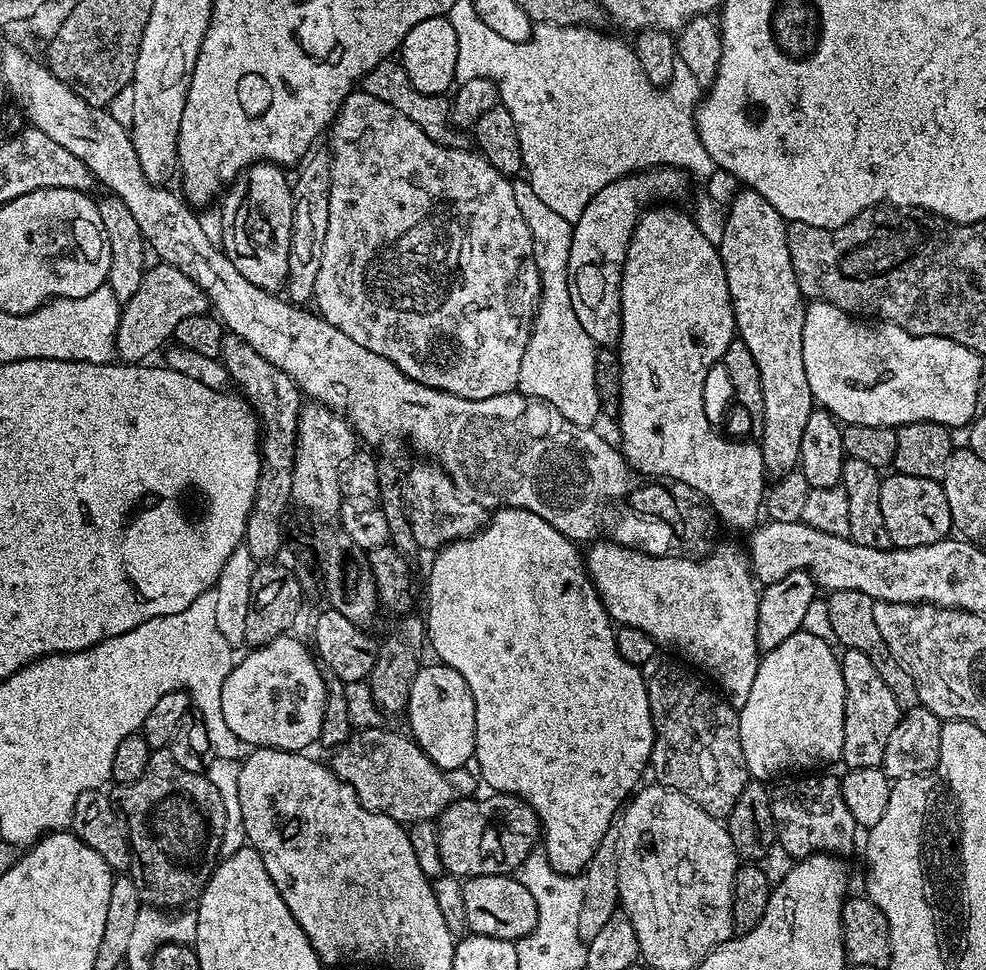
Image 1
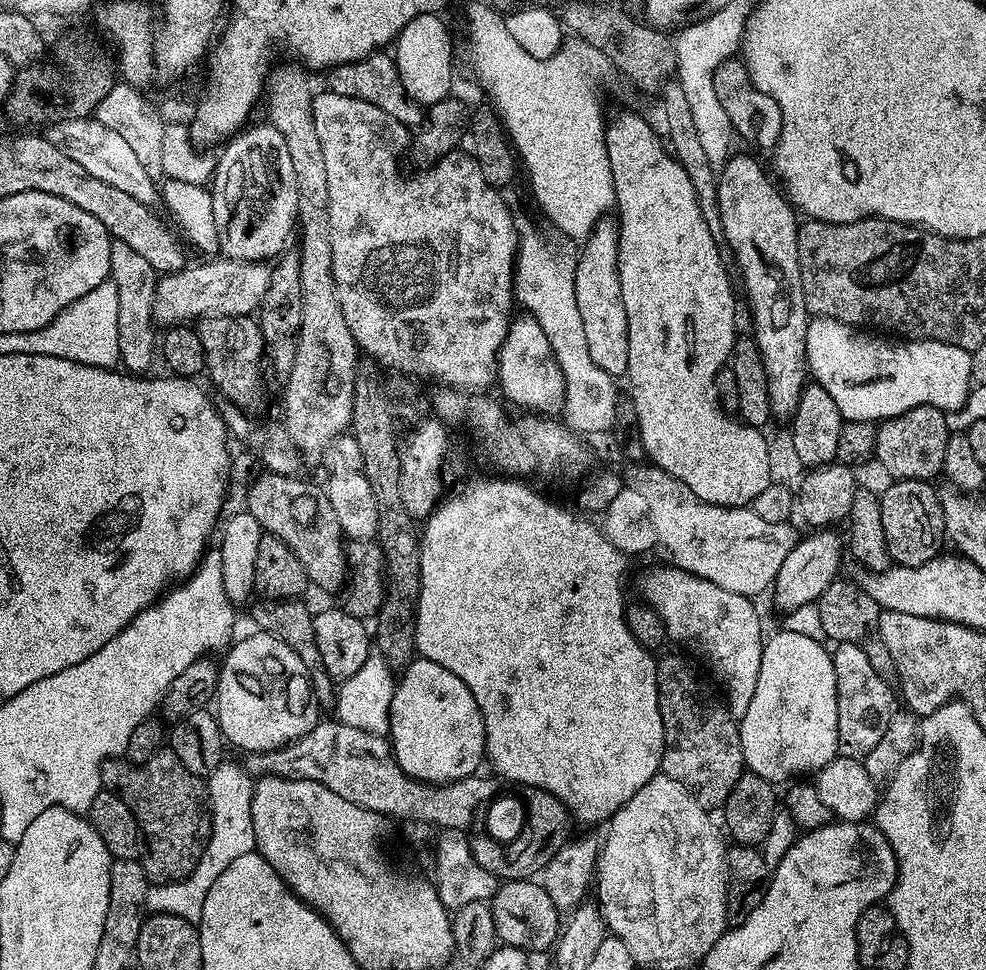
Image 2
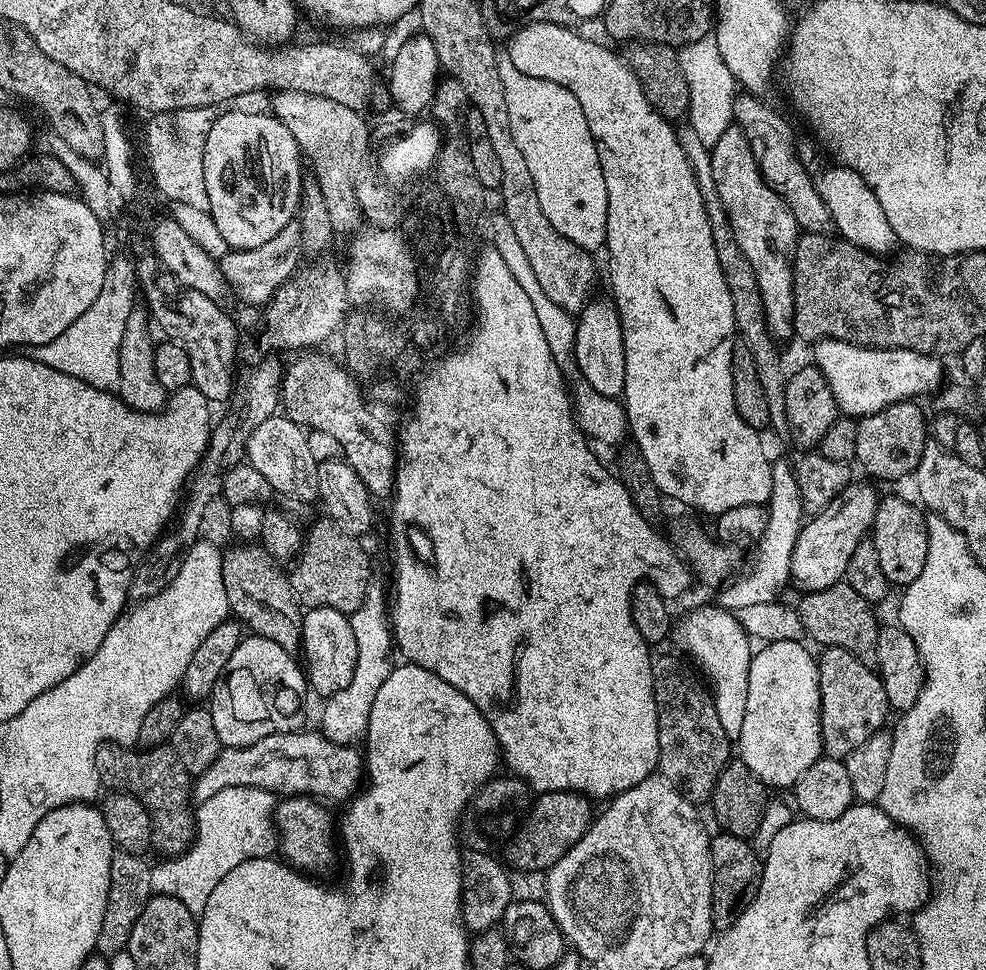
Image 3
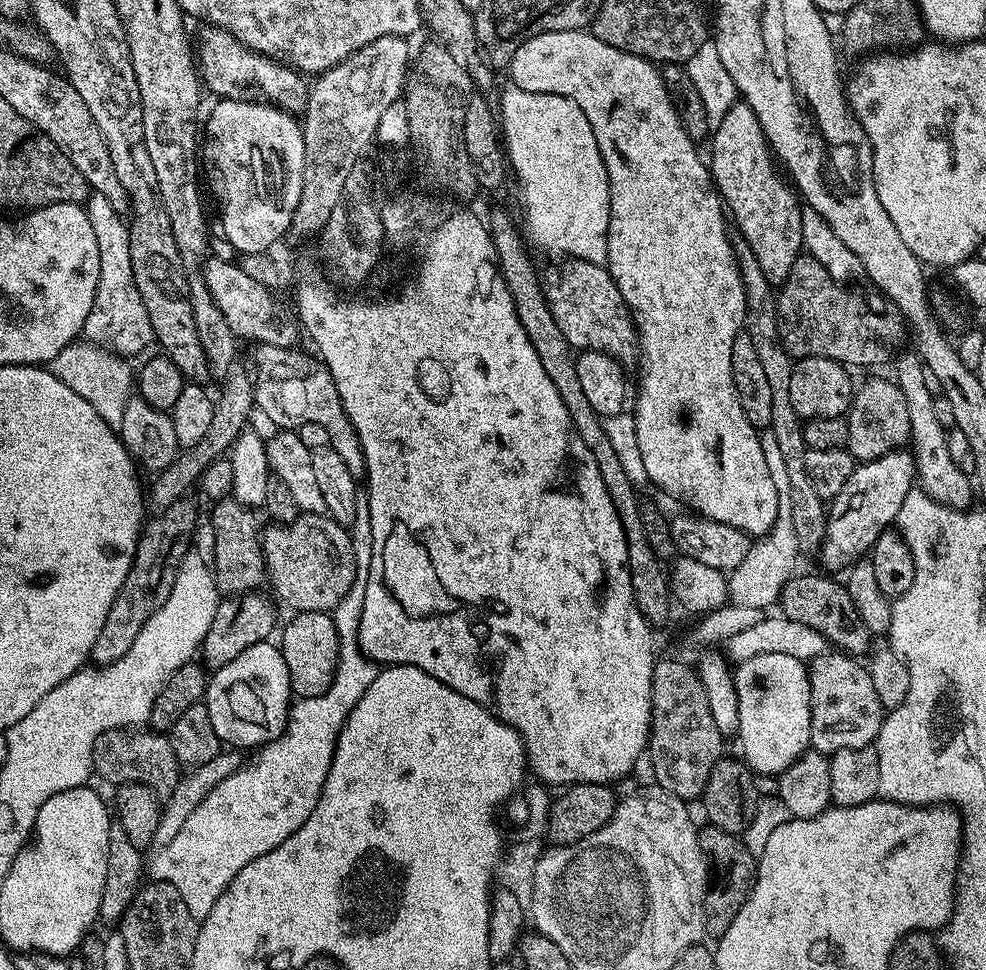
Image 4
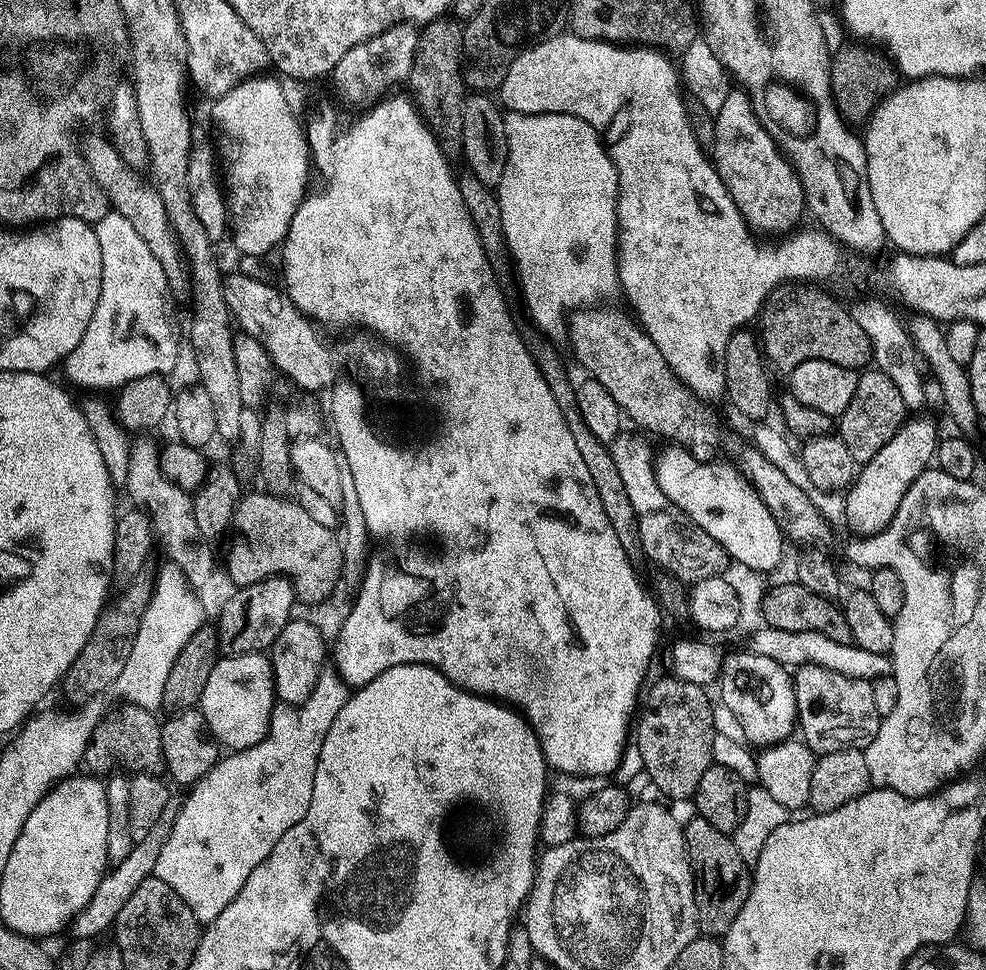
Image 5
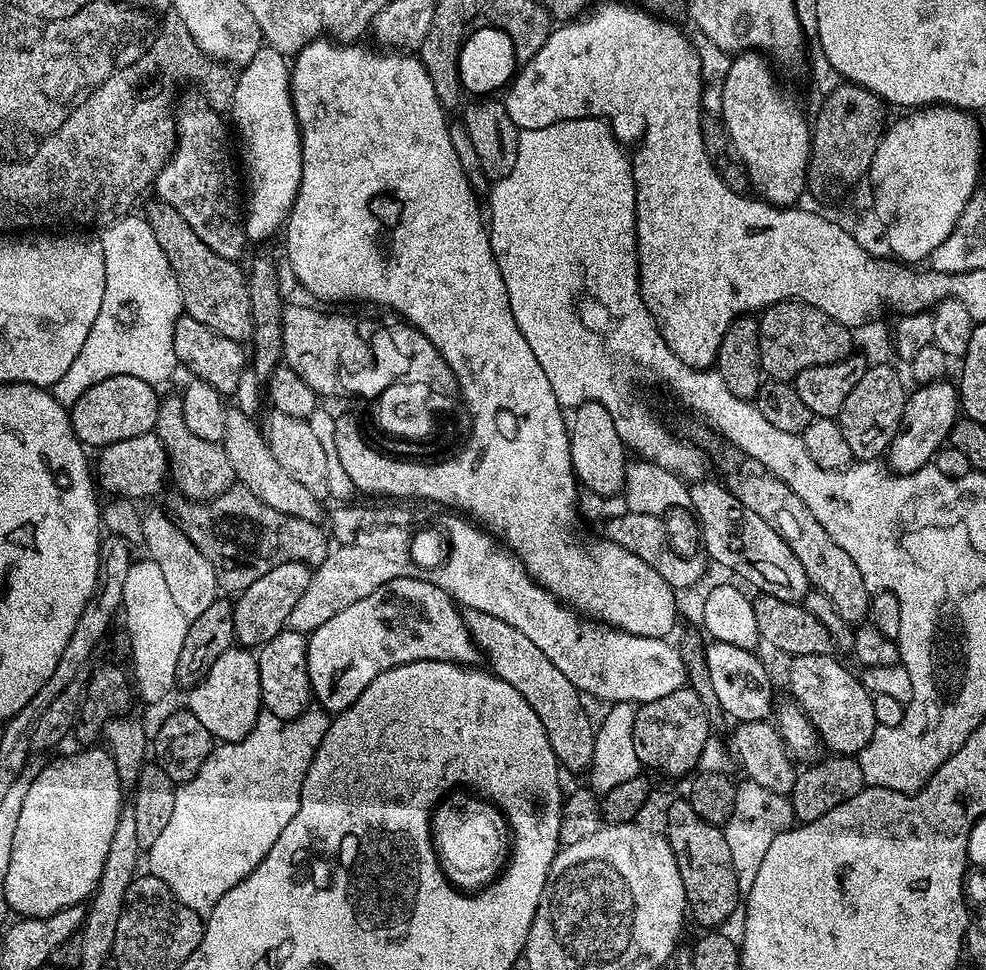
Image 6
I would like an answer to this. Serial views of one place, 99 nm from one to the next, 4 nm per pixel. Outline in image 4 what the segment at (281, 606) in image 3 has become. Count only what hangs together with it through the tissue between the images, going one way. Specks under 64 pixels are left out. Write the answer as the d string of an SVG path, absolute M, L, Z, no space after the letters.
M231 498L215 501L212 512L211 567L216 577L216 587L225 597L255 592L266 580L264 552L260 548L261 525L256 525L255 511L243 508Z

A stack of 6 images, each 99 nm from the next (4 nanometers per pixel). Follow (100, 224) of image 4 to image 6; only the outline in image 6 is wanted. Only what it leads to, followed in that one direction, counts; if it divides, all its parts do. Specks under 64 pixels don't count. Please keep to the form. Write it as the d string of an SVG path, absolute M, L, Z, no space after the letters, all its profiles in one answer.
M129 215L126 221L116 221L101 233L103 261L106 262L106 288L101 309L78 358L74 358L73 365L50 390L64 407L70 408L90 387L118 374L128 374L160 386L174 370L177 371L179 360L173 350L173 332L183 315L178 282L154 236L152 225L145 217L136 215Z

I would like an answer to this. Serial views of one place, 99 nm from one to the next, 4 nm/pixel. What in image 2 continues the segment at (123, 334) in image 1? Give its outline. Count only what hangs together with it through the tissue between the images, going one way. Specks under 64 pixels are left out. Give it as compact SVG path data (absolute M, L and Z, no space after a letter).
M212 258L207 262L209 264L196 264L193 268L185 266L179 272L169 272L157 279L152 306L155 323L168 328L205 316L247 316L259 309L272 278L272 269L267 263L227 258Z

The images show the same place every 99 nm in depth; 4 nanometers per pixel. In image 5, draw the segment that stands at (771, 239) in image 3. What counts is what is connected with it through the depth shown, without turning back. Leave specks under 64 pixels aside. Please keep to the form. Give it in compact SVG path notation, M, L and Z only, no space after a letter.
M734 90L726 94L726 103L714 115L714 146L710 156L716 165L716 173L722 178L730 198L734 198L744 221L753 232L769 232L772 238L791 233L801 223L800 215L806 212L804 187L796 168L762 126L747 91Z

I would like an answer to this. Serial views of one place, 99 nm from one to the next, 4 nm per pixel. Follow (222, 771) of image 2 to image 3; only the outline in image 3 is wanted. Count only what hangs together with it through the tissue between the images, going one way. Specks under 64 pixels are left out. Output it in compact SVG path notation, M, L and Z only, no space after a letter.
M230 786L214 798L199 801L194 812L196 834L192 844L178 856L155 865L150 874L150 886L157 896L173 896L197 918L206 910L206 898L214 886L244 860L262 860L271 857L278 848L278 833L274 823L277 797L265 788Z

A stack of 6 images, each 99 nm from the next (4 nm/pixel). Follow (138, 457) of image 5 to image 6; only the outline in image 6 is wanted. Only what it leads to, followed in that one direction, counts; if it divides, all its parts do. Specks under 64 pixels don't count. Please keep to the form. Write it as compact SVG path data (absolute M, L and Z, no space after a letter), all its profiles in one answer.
M152 508L148 513L143 513L140 522L144 535L142 548L148 551L145 552L147 559L153 560L158 570L162 570L162 578L166 578L166 586L170 589L170 595L174 597L174 603L191 622L210 607L210 602L218 598L216 571L212 563L198 550L198 546L194 546L194 542L186 538L175 519L165 512L160 508Z

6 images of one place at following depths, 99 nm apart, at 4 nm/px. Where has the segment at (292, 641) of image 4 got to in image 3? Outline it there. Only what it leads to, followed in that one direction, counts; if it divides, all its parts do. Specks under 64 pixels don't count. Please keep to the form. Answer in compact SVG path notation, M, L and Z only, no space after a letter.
M308 608L302 622L302 667L306 673L306 684L327 698L338 694L354 678L354 666L358 662L358 642L354 642L351 619L333 608Z

